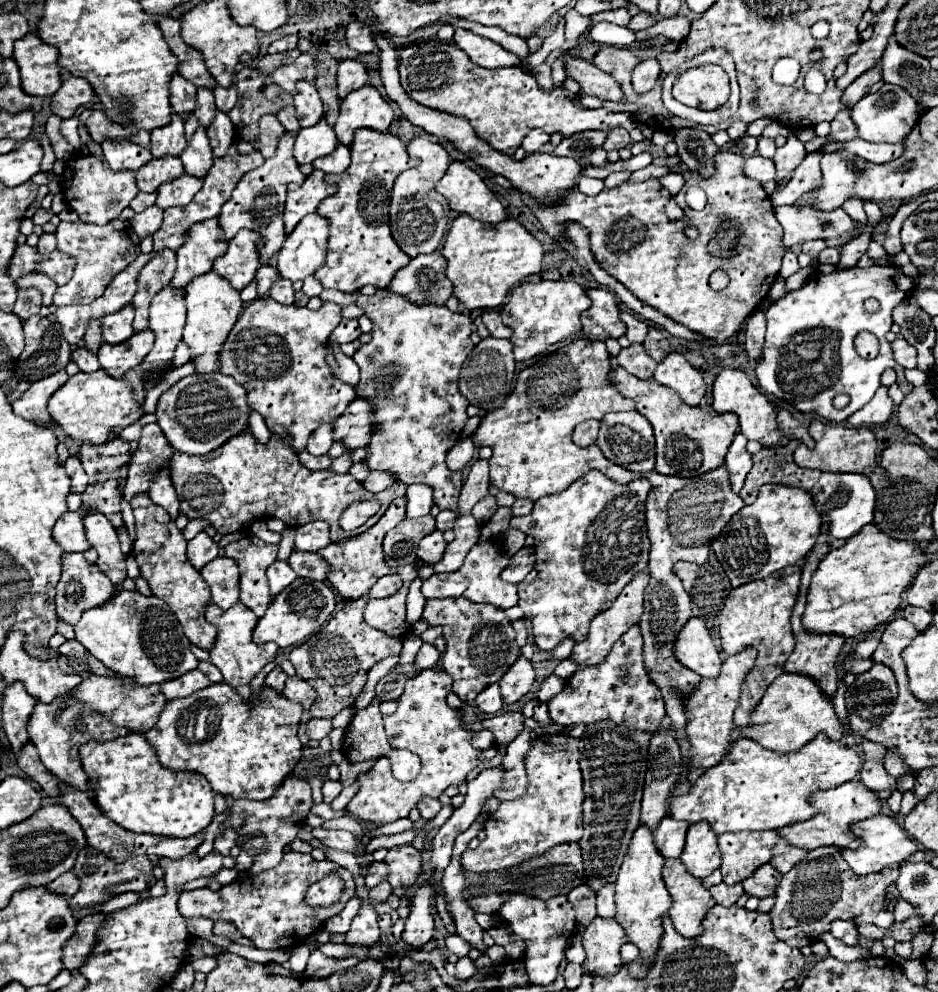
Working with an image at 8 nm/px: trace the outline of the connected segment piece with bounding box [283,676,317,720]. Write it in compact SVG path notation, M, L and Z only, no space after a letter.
M299 676L287 678L287 684L285 684L285 688L283 688L283 696L289 698L289 700L293 700L293 702L303 704L305 720L309 720L309 714L307 714L307 712L309 712L309 706L313 704L313 700L317 698L317 692L313 690L313 686L311 686L307 680L303 680L303 678L299 678Z

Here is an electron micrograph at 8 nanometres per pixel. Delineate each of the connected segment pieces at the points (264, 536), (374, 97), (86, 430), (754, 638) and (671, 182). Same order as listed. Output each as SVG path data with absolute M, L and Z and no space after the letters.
M257 520L257 522L253 522L251 524L251 532L257 536L257 538L261 538L263 542L279 542L281 540L281 534L275 534L275 532L271 532L269 528L267 528L267 524L263 522L263 520Z
M365 84L363 88L359 90L353 90L347 94L345 100L341 100L341 110L339 110L339 118L335 122L335 134L337 134L337 140L339 144L351 144L353 140L353 130L357 128L373 128L373 130L379 130L379 132L385 132L389 128L389 124L393 122L393 108L389 106L389 102L379 94L379 90L371 84Z
M105 370L97 372L77 372L73 374L51 398L47 412L53 422L63 428L63 432L79 442L103 444L111 430L121 430L143 416L141 404L145 400L143 380L135 370L129 370L123 378L113 378Z
M789 566L787 570L783 570L781 574L773 574L769 578L747 582L739 588L733 588L729 592L729 596L725 598L725 602L723 602L725 606L719 614L719 634L721 634L725 654L737 654L745 646L753 646L753 648L757 648L758 652L758 663L755 663L755 667L751 670L751 674L743 686L739 706L735 712L735 728L737 730L749 728L751 712L763 698L763 692L767 690L767 686L783 672L783 664L795 648L795 638L791 634L789 618L791 618L791 610L795 606L797 592L799 592L801 568Z
M667 174L667 176L661 178L661 184L663 184L671 194L677 194L677 192L683 188L685 178L683 178L683 174Z

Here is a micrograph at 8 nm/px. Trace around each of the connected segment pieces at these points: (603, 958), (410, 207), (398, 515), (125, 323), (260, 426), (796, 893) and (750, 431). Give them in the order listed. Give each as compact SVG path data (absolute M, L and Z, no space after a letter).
M593 918L583 934L587 960L583 968L591 974L613 974L621 966L619 948L627 942L627 934L617 918Z
M417 136L407 146L415 156L423 156L415 168L399 174L391 192L389 202L389 226L395 242L401 250L405 250L411 258L417 254L429 254L439 248L439 242L449 226L449 206L445 196L435 190L435 182L445 174L449 166L449 154L439 142L431 142L425 136Z
M395 498L391 502L391 506L387 508L387 512L379 518L379 522L375 526L371 526L367 532L349 538L345 542L331 542L327 548L323 548L319 554L331 564L329 576L327 580L331 582L333 588L337 588L337 592L345 598L345 600L357 600L361 596L365 596L369 592L369 588L385 574L391 572L391 568L383 562L383 536L387 534L387 530L391 530L395 524L399 524L405 518L405 506L407 506L407 498Z
M127 304L125 308L105 316L101 320L103 340L109 342L109 344L121 344L121 342L125 342L129 336L135 334L131 322L133 322L133 306L131 304Z
M251 412L249 416L249 426L253 428L253 436L259 440L259 442L269 442L269 428L265 424L265 420L257 414L257 412Z
M825 846L809 852L807 860L797 862L787 874L783 874L777 886L777 902L771 908L773 930L777 938L819 938L821 932L829 932L830 924L837 918L869 922L879 928L889 928L893 924L893 912L883 904L887 888L897 880L899 868L885 868L885 872L859 876L847 866L839 848Z
M723 368L715 382L713 382L713 410L715 412L733 412L739 418L739 426L741 432L747 436L747 440L757 440L763 446L779 446L777 442L787 442L783 430L779 428L775 416L775 408L771 406L771 402L767 400L765 394L761 394L751 380L747 378L747 374L739 368Z

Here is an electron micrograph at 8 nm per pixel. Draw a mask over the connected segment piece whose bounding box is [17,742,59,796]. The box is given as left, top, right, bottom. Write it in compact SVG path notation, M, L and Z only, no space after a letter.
M27 742L23 744L21 752L17 754L17 764L19 768L29 776L33 778L49 796L57 796L57 784L59 784L59 778L55 778L39 760L39 754L37 754L37 748L33 742Z

